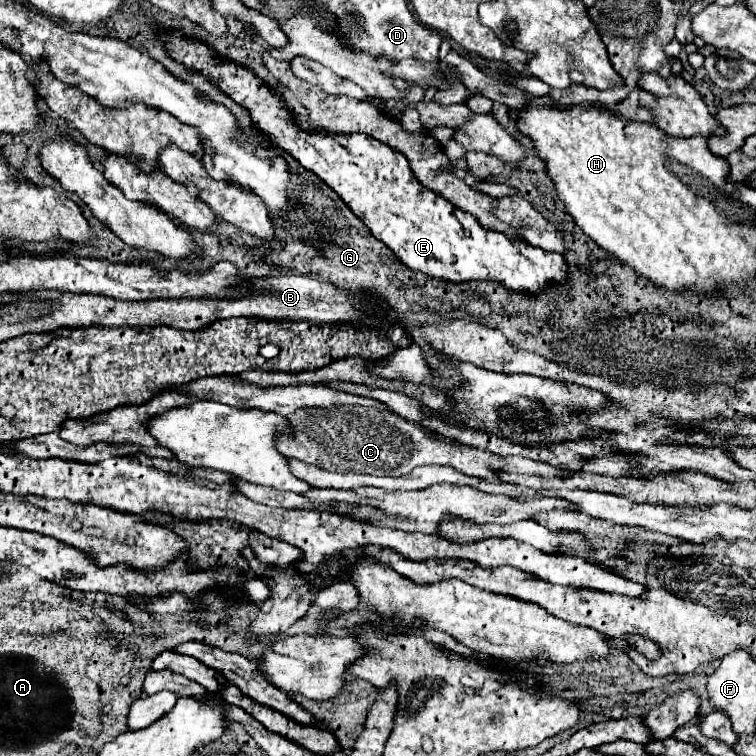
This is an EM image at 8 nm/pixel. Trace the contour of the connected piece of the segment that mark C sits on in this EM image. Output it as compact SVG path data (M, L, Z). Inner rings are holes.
M331 406L297 410L289 416L295 438L279 438L277 448L287 458L297 458L331 472L355 472L373 476L403 476L421 464L445 464L483 480L501 482L497 472L515 472L503 458L465 444L447 444L425 436L419 424L397 418L391 412L363 406Z

